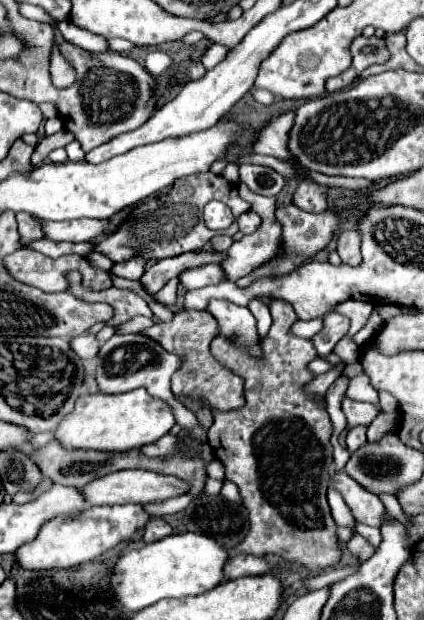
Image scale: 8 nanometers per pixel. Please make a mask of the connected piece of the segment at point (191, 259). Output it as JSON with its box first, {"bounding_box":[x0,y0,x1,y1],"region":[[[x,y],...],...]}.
{"bounding_box":[139,252,225,294],"region":[[[187,252],[187,254],[179,254],[179,256],[157,260],[155,264],[151,264],[145,270],[145,274],[139,278],[139,282],[141,282],[141,286],[147,294],[155,294],[165,286],[165,282],[179,276],[181,272],[191,270],[191,268],[199,268],[199,266],[205,266],[205,264],[221,264],[223,260],[225,260],[225,252]]]}

